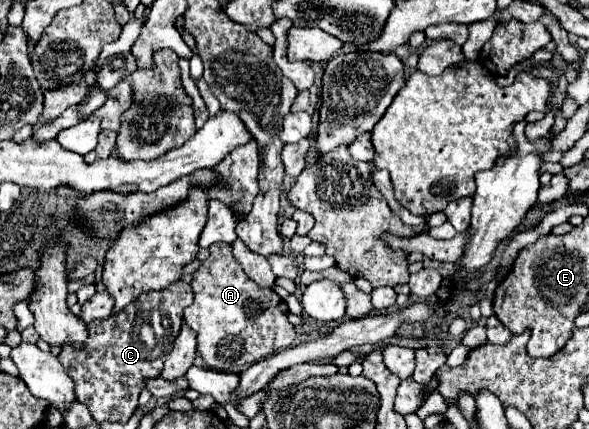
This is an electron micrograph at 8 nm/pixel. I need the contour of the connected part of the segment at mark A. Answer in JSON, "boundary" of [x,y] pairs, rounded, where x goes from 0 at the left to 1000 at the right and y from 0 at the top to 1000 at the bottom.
{"boundary":[[[363,566],[353,604],[326,641],[329,706],[316,716],[312,748],[336,776],[336,823],[350,855],[384,869],[411,869],[428,846],[492,809],[503,767],[489,753],[489,716],[458,669],[441,669],[418,646],[394,599],[387,566]]]}

